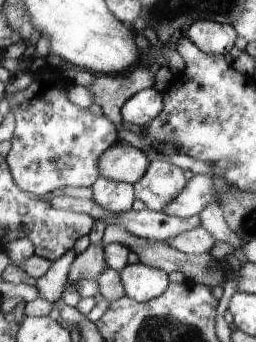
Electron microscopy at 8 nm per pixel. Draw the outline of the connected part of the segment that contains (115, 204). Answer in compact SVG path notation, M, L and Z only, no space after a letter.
M98 177L92 185L93 198L103 209L112 213L124 213L132 209L136 199L135 188L130 183L111 181Z

